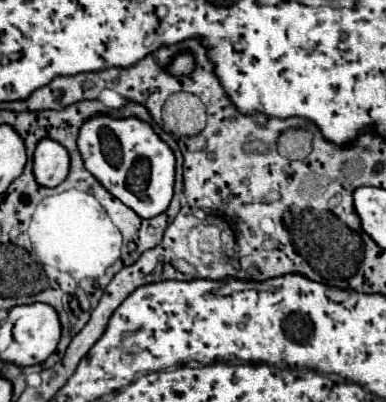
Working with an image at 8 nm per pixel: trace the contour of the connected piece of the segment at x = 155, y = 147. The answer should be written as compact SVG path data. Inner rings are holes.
M97 116L83 124L77 144L85 168L139 218L155 218L169 208L175 182L175 156L147 122L139 118L113 120Z

